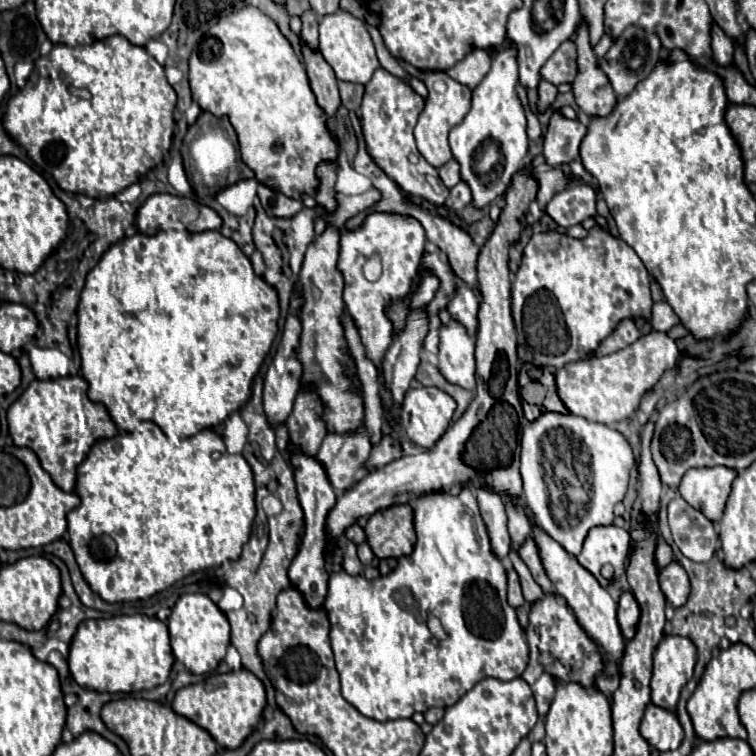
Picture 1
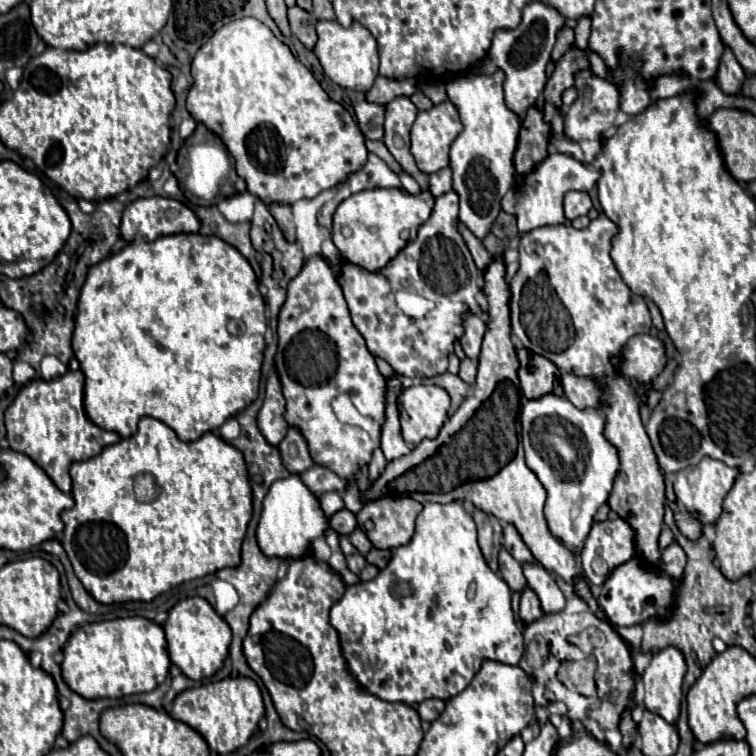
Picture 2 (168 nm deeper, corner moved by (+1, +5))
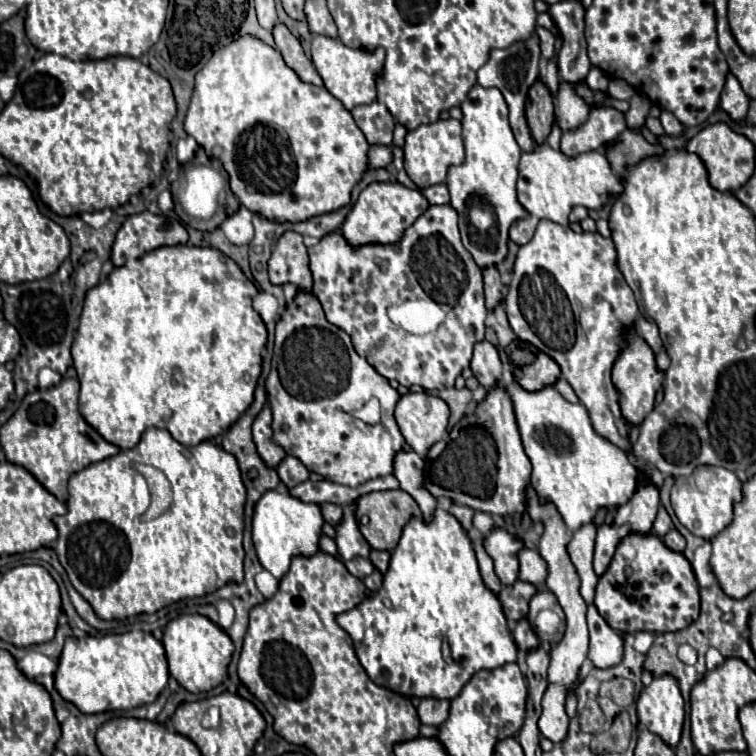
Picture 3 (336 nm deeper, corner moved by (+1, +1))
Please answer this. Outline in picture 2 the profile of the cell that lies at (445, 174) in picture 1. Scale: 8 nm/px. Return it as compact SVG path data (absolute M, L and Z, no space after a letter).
M443 168L443 170L429 176L429 192L435 198L449 192L449 190L451 190L451 170L449 168Z

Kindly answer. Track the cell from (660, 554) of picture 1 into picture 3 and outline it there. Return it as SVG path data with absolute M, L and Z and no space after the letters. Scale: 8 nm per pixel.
M661 506L661 508L659 508L659 512L657 512L657 518L655 518L655 522L653 522L651 534L653 534L653 536L663 538L663 536L665 536L665 534L667 534L671 528L673 528L673 522L671 522L669 514L665 512L665 508Z

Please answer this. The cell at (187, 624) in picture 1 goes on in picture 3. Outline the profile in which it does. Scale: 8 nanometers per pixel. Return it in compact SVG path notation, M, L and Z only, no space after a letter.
M181 614L165 626L163 646L169 662L169 674L189 692L209 692L215 688L231 662L233 642L225 630L201 614Z

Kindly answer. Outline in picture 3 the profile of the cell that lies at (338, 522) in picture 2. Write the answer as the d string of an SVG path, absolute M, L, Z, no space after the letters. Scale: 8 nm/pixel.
M321 504L321 514L323 514L323 520L329 522L331 526L341 524L341 518L343 518L341 506L337 506L337 504Z

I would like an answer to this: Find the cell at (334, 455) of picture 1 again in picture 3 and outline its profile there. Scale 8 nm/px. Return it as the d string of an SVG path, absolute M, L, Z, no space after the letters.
M305 480L301 484L297 484L295 488L289 490L293 496L301 498L303 502L315 502L315 504L325 504L325 502L331 502L331 504L349 504L353 502L355 498L359 496L347 496L349 494L349 488L345 486L339 486L339 484L333 484L329 480Z

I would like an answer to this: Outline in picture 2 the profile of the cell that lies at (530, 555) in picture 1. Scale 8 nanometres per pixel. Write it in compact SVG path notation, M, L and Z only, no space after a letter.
M523 564L523 574L527 580L527 588L531 588L539 596L545 614L555 614L565 608L565 596L557 580L543 566Z

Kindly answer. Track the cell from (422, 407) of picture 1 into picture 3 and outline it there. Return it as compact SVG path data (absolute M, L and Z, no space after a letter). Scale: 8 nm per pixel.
M409 392L399 398L395 420L405 442L421 456L439 442L447 430L449 406L427 392Z

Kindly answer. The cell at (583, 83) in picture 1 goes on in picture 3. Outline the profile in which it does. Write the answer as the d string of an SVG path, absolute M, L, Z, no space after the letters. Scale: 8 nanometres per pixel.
M591 106L585 126L563 132L561 152L577 156L589 150L599 150L603 144L615 140L625 128L625 114L621 110L613 106Z

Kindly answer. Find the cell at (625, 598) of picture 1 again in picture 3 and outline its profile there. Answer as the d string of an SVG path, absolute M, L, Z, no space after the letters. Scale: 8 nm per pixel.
M629 534L619 544L607 572L599 578L595 606L605 622L619 632L677 632L699 616L699 586L683 554L669 550L653 534Z

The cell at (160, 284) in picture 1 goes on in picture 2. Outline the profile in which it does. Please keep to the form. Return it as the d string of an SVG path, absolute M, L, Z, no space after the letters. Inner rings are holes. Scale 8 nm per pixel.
M171 234L161 236L155 242L145 244L127 244L121 252L111 254L109 258L101 260L89 270L89 276L81 288L77 318L75 318L75 332L73 332L73 352L81 364L81 372L85 374L85 390L83 390L83 406L87 416L103 430L117 432L121 438L129 438L137 432L137 422L143 416L153 416L165 422L179 440L191 442L201 438L205 432L217 430L227 418L235 416L243 408L247 408L257 398L259 378L261 378L261 362L263 362L263 336L267 330L265 318L265 302L259 294L257 276L251 264L241 256L239 250L233 250L221 238L205 238L201 234ZM235 322L235 332L229 332L229 324Z

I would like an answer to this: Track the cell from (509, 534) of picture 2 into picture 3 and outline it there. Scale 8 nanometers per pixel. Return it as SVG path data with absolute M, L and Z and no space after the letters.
M529 548L519 550L517 558L519 558L519 566L521 566L519 568L519 578L525 580L525 582L531 582L535 586L541 586L545 582L545 578L547 578L545 560L537 552L533 552Z

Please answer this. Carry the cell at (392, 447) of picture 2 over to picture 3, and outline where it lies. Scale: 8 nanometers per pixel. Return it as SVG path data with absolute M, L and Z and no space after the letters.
M409 448L399 450L393 458L393 474L399 480L401 490L415 498L425 520L429 520L437 500L423 488L423 458Z

